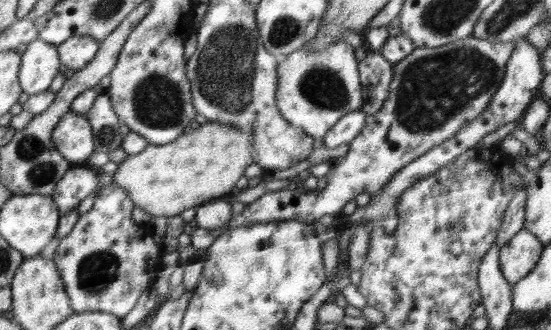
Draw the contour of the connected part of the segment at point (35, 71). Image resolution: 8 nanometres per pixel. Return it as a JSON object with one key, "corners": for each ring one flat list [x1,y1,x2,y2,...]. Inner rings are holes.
{"corners":[[37,38,27,45,20,66,20,85,29,94,44,93,61,66,59,47]]}

